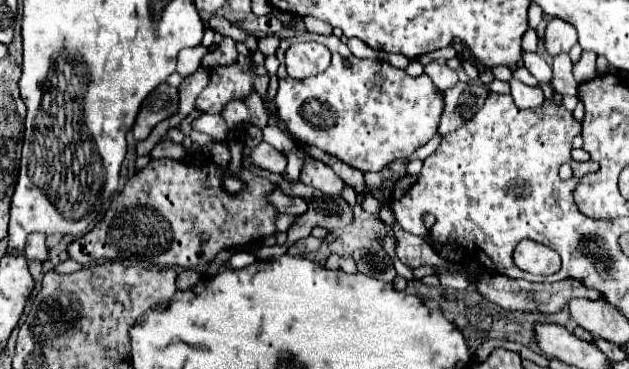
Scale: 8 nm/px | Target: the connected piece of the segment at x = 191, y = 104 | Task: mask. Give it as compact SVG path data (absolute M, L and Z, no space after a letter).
M199 66L191 76L185 78L185 82L179 86L179 112L175 118L169 120L169 128L175 128L181 124L183 118L195 108L197 96L203 92L203 88L209 84L213 68L211 66Z

